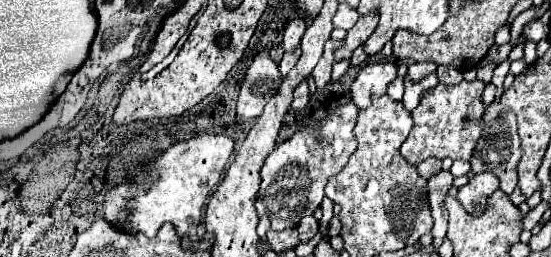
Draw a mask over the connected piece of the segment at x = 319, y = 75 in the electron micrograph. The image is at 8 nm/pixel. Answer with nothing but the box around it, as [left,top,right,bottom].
[313,39,339,87]

